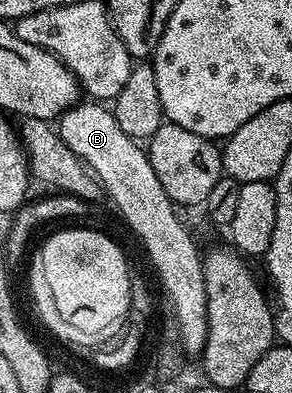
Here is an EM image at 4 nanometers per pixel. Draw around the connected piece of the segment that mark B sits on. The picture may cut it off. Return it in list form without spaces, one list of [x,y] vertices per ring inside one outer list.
[[[78,102],[58,118],[62,142],[66,142],[68,149],[100,181],[101,189],[116,203],[129,230],[148,251],[148,260],[164,287],[163,295],[172,299],[170,312],[176,319],[183,351],[189,357],[199,357],[206,346],[208,333],[208,299],[201,249],[196,249],[195,238],[188,233],[182,217],[175,213],[176,205],[166,190],[162,190],[162,182],[158,182],[158,174],[154,174],[154,166],[150,166],[147,151],[124,133],[122,126],[118,126],[116,115],[103,103],[84,103]]]

